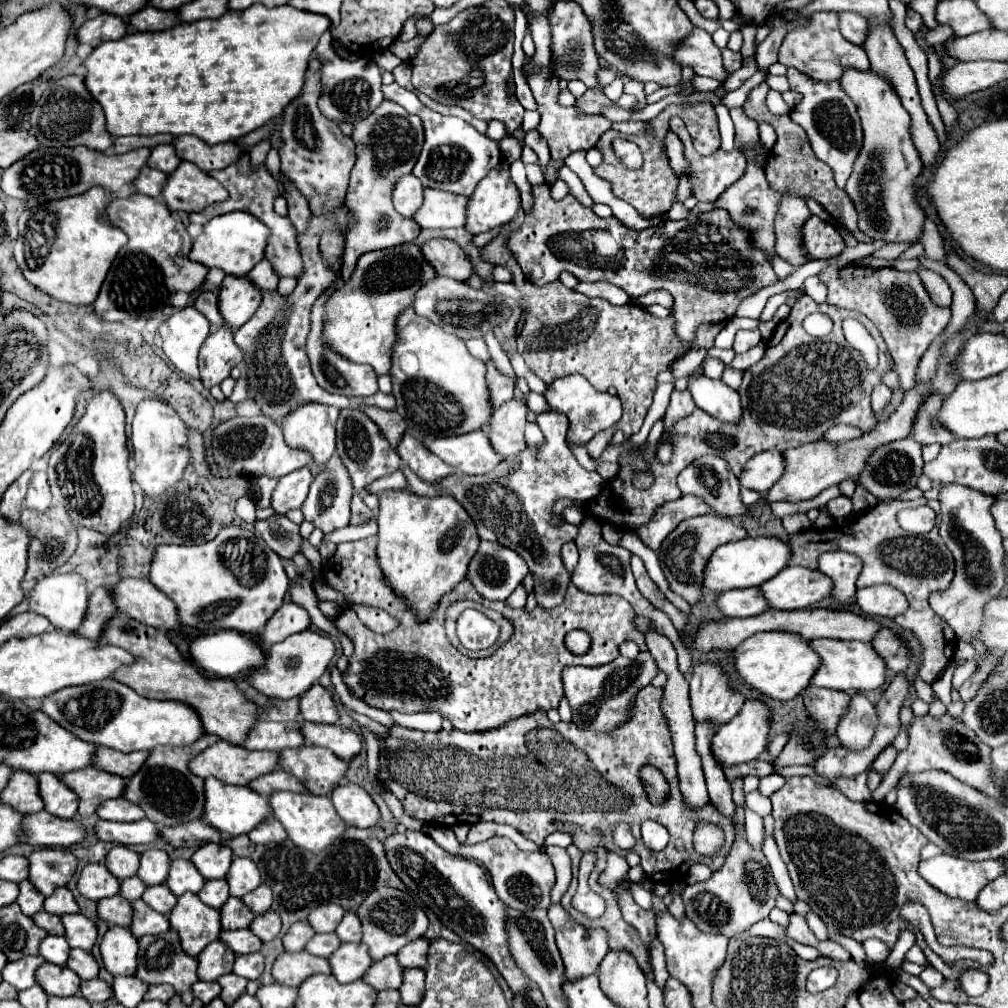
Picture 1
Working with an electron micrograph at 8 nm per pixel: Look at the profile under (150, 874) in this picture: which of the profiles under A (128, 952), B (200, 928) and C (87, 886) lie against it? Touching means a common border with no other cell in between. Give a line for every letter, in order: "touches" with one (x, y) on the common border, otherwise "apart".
A: apart
B: apart
C: apart

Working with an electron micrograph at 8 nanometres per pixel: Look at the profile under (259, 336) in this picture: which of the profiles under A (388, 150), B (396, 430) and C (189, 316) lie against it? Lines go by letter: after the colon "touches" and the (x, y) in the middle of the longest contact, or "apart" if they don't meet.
A: touches (350, 217)
B: touches (378, 406)
C: apart

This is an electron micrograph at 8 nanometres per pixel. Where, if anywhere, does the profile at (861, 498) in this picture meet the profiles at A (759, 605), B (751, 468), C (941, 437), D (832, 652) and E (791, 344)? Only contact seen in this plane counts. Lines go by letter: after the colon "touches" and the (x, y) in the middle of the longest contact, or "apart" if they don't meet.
A: apart
B: touches (780, 475)
C: touches (916, 415)
D: apart
E: touches (803, 444)

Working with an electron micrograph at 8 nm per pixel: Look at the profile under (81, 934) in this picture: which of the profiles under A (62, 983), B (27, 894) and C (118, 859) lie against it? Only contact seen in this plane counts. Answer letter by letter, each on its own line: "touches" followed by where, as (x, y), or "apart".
A: apart
B: apart
C: apart

